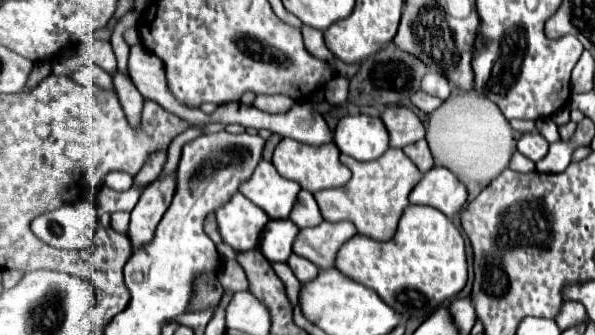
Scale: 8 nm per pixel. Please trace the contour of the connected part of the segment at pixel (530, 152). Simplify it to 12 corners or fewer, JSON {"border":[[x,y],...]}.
{"border":[[524,134],[518,152],[538,162],[548,154],[548,142],[540,134]]}

